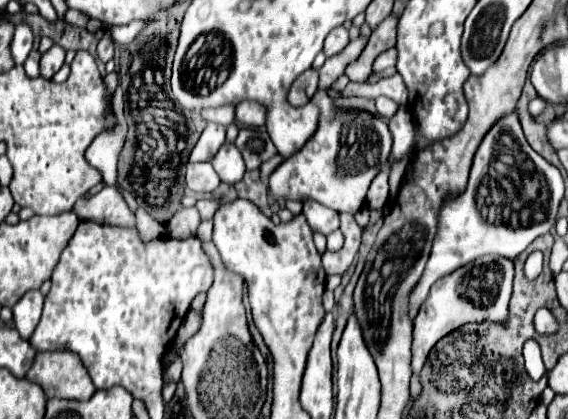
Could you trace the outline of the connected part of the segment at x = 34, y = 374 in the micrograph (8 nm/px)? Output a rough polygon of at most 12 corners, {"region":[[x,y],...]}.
{"region":[[38,353],[26,379],[48,399],[96,393],[74,353]]}

